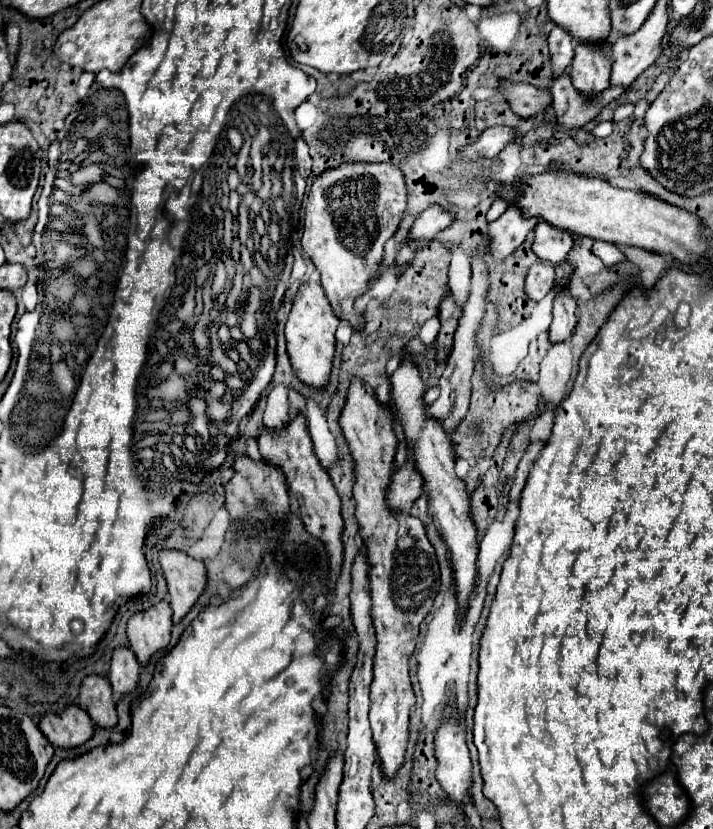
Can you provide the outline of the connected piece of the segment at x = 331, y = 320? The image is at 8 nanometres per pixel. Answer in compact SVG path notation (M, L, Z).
M312 282L302 284L294 296L292 310L286 322L286 346L292 360L292 368L304 384L314 388L326 386L332 368L332 358L334 358L336 326L338 326L338 318L332 306L328 304L328 298L324 296L322 284L312 284Z

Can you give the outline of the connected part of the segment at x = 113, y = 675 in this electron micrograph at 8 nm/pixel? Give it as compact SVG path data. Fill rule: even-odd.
M128 646L114 648L110 660L110 674L108 674L114 694L122 696L126 692L132 692L138 684L138 674L140 674L140 664L134 652Z

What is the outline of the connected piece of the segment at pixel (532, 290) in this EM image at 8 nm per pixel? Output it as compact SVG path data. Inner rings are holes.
M534 264L530 266L526 274L526 294L532 300L542 300L556 284L556 272L554 266L544 266L544 264Z

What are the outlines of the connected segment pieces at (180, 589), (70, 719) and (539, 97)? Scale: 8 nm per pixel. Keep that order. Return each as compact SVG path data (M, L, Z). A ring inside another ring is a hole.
M160 550L158 560L168 584L174 622L178 622L202 594L206 586L206 568L200 560L180 550Z
M76 704L66 706L58 714L42 714L38 728L58 748L76 748L90 740L94 734L94 724L90 716Z
M502 80L498 90L508 100L512 112L516 112L516 116L520 116L520 118L536 116L540 110L544 110L546 106L552 104L550 94L546 90L532 86L532 84Z

